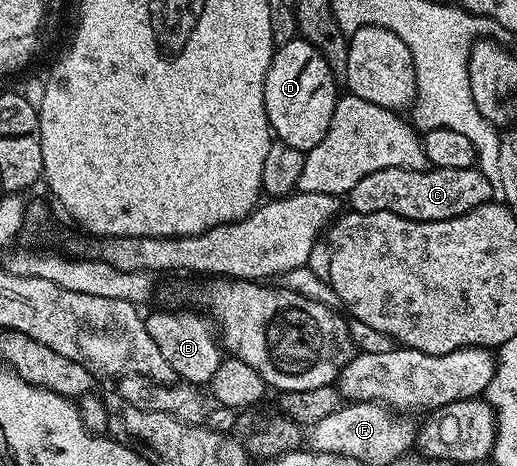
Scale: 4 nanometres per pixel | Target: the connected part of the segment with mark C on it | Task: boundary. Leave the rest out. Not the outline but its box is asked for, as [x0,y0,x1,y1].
[346,167,494,221]

